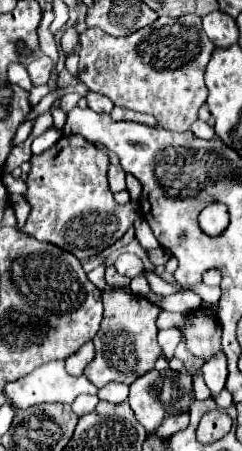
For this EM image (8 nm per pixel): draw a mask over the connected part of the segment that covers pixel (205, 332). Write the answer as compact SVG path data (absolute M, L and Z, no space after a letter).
M204 307L190 313L166 313L158 317L158 327L176 327L182 331L186 349L200 361L210 361L220 351L222 329L214 313L206 313Z

